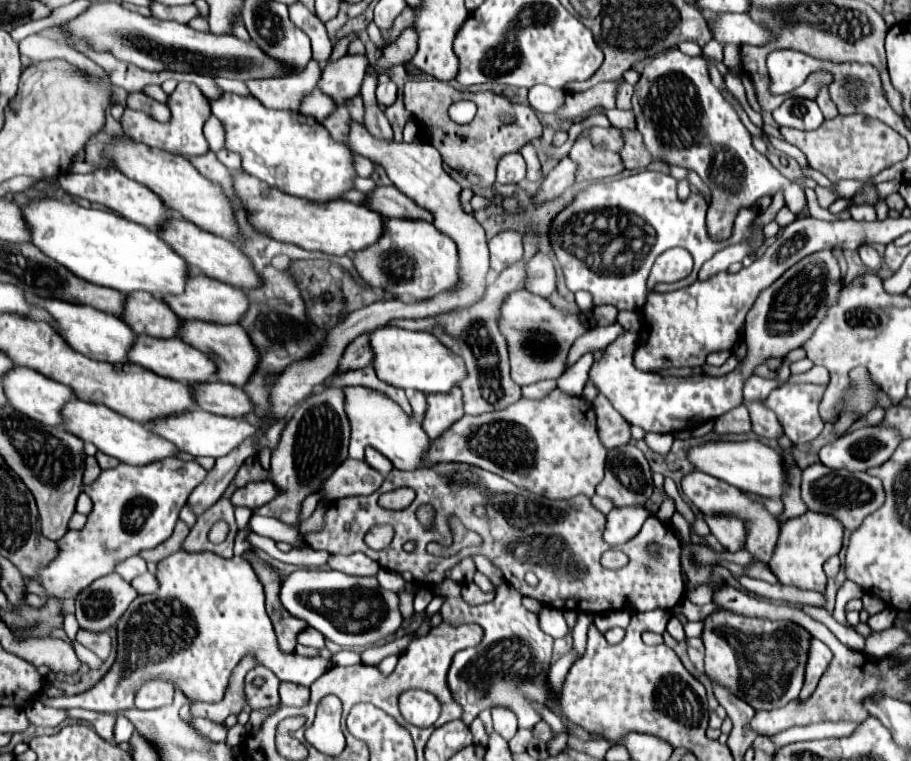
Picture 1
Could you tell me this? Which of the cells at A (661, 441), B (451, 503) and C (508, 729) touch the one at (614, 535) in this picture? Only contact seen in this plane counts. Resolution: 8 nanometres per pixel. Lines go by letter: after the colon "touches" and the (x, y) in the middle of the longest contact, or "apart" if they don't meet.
A: apart
B: touches (637, 533)
C: apart

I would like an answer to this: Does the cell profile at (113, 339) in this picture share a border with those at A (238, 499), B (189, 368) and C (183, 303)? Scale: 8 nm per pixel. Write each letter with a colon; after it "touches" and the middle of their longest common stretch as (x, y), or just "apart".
A: apart
B: touches (131, 349)
C: apart

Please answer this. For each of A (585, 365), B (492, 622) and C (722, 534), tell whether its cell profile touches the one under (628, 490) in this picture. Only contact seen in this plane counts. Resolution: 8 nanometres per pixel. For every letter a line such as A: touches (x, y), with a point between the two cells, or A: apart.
A: apart
B: apart
C: apart

